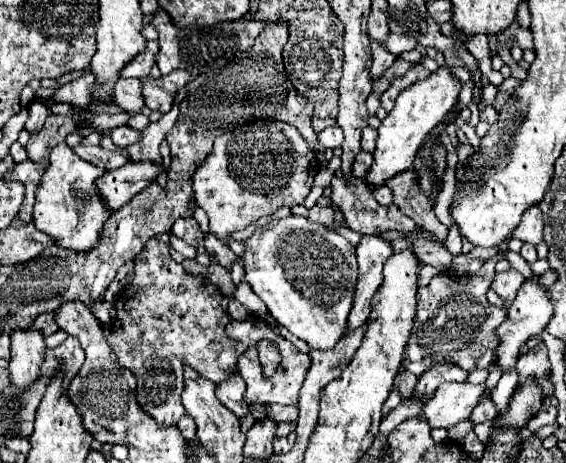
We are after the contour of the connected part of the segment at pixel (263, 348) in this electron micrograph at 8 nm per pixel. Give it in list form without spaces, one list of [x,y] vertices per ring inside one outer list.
[[[260,340],[258,346],[258,356],[260,356],[260,362],[262,362],[262,370],[266,376],[272,376],[280,364],[280,352],[276,348],[276,344],[268,342],[268,340]]]

